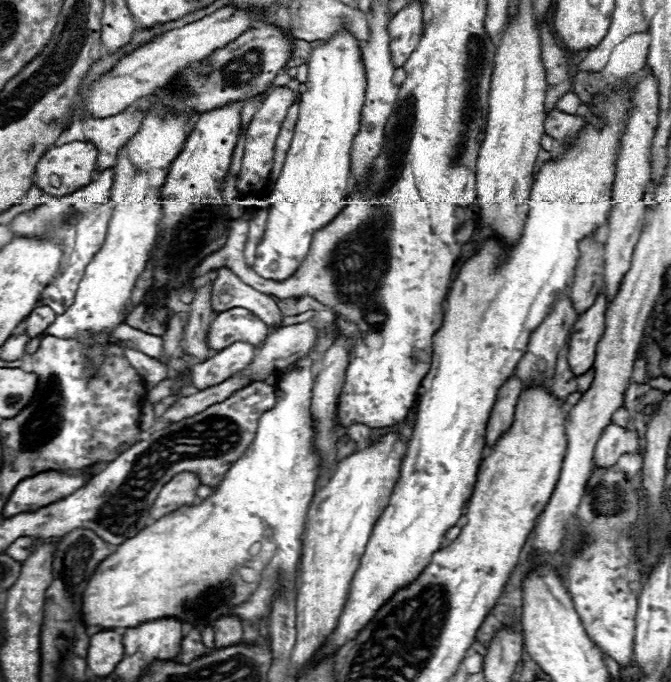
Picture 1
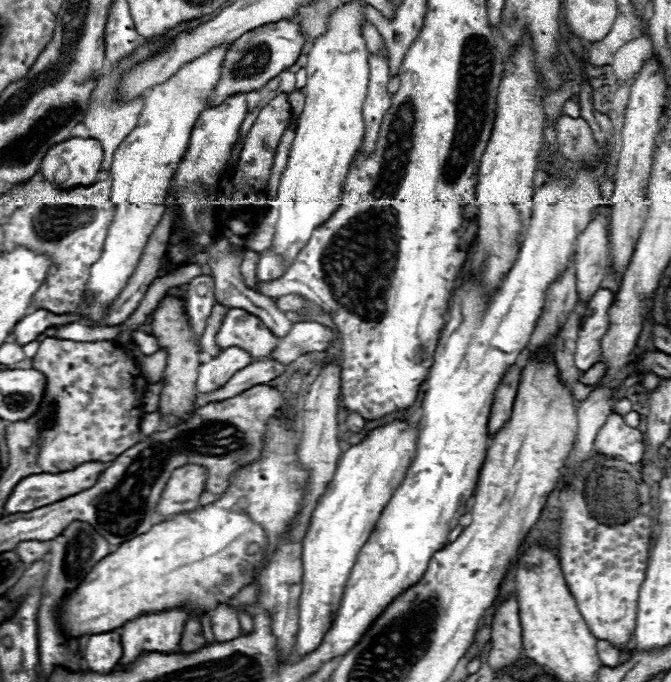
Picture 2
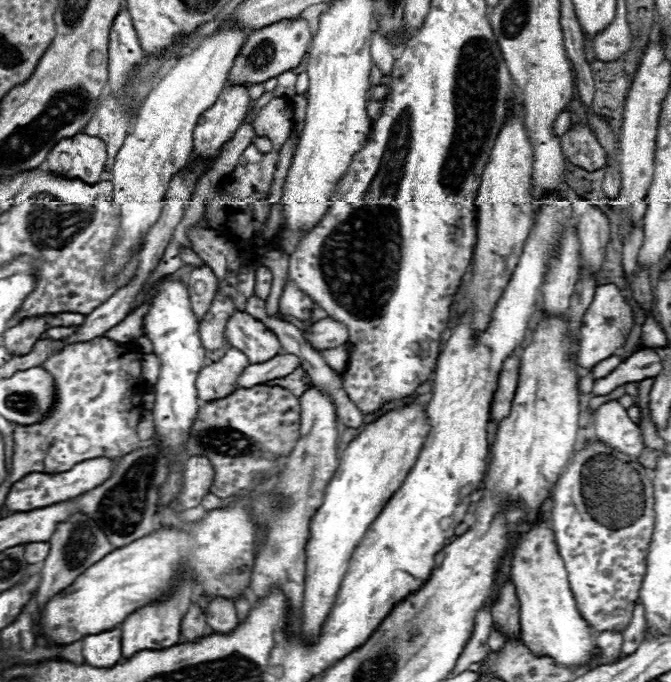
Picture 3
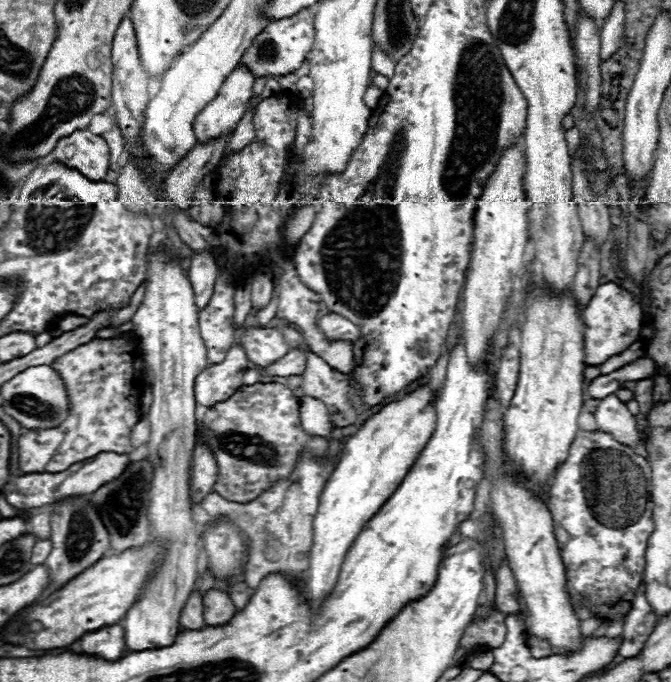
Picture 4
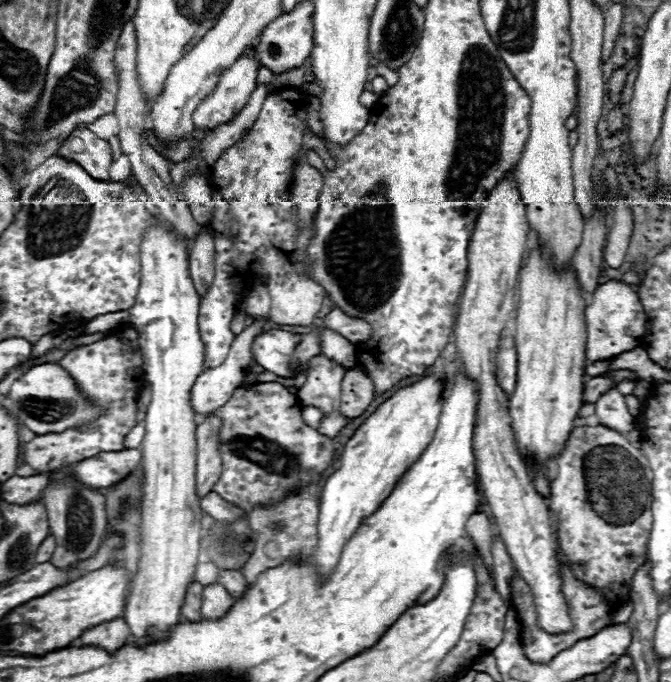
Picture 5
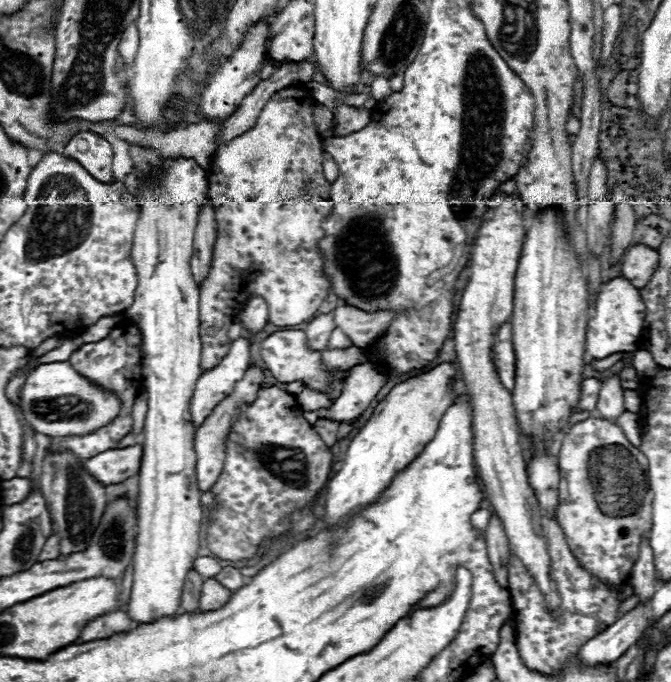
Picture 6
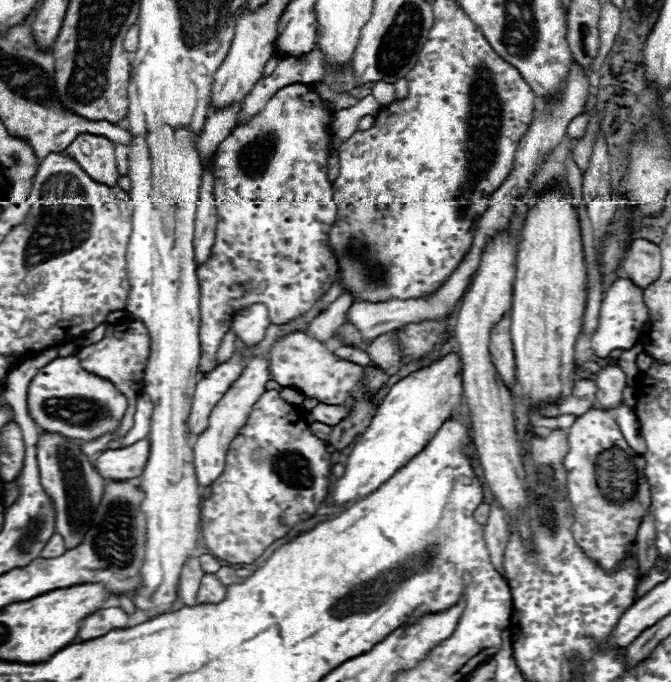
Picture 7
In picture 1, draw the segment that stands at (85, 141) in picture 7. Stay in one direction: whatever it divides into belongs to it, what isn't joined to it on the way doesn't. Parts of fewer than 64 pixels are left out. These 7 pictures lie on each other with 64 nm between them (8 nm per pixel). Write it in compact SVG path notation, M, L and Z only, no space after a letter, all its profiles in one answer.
M92 142L52 146L36 164L34 182L48 194L66 196L90 184L96 172L98 150Z

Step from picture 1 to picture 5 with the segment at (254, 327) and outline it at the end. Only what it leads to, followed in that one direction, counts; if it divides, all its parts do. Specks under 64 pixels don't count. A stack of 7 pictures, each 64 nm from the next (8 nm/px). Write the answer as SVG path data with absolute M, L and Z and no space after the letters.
M270 330L254 340L252 354L256 362L268 372L274 372L280 378L294 378L296 372L292 370L290 362L300 340L302 340L300 334L292 334L284 330Z

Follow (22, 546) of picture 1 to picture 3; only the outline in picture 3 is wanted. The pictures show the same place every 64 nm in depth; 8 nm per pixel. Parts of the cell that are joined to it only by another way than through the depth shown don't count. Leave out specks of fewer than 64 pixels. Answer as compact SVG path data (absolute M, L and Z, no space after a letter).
M30 542L26 544L26 562L28 564L40 564L48 556L50 542Z

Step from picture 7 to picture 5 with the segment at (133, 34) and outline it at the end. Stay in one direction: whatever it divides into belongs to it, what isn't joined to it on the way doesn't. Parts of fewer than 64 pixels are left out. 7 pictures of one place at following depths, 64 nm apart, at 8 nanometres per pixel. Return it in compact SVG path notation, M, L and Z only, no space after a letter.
M128 22L118 38L116 44L116 54L114 54L116 66L120 68L120 92L118 92L118 100L116 100L116 118L120 122L120 142L122 142L122 152L130 158L132 162L132 174L136 176L136 180L142 184L142 190L146 192L146 196L160 208L160 214L172 222L182 234L186 234L190 240L194 240L194 236L202 230L200 224L196 224L188 212L188 208L166 188L170 186L170 162L164 160L144 138L142 132L148 128L146 118L148 118L148 104L142 98L140 86L136 82L136 28L134 22Z

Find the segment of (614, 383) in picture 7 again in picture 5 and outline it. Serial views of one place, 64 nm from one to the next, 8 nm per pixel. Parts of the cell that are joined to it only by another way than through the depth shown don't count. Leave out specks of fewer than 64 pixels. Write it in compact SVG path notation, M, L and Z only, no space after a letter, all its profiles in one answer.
M616 386L600 396L600 400L596 402L596 416L600 424L620 434L626 434L632 428L632 420L634 420L624 404L624 396L618 392Z

